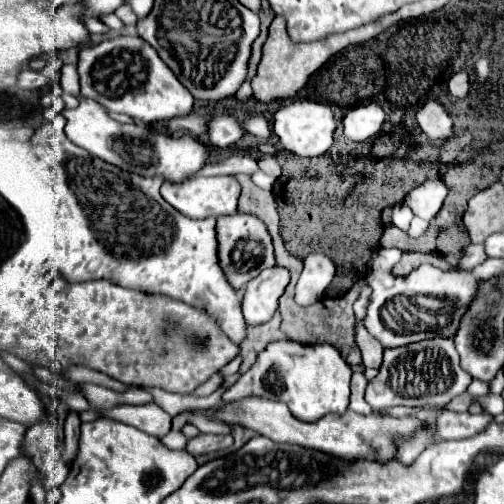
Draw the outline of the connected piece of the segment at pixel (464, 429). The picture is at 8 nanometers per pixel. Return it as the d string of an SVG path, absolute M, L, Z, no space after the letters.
M446 411L438 417L438 437L440 439L464 439L470 435L476 435L486 427L494 417L486 411L480 415L472 413L452 413Z

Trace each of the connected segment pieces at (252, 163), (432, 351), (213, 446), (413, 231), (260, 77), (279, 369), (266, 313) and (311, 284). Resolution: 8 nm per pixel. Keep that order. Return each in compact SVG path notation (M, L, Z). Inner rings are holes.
M233 155L226 160L211 164L206 164L204 169L200 169L195 176L219 176L219 175L237 175L248 174L251 175L259 169L257 161L248 156Z
M428 339L384 351L384 363L378 375L366 387L366 401L372 411L388 407L424 407L446 405L456 395L464 393L472 377L460 367L458 351L452 339Z
M200 433L198 437L190 439L186 449L192 455L200 455L200 453L212 453L212 451L220 451L232 445L232 435L204 435Z
M414 217L410 223L407 234L412 238L419 238L427 231L428 227L429 222L419 217Z
M408 5L402 7L400 11L392 13L392 15L384 15L380 17L376 23L368 23L356 29L350 29L346 33L336 33L336 35L328 35L326 39L314 41L314 43L292 43L292 39L288 39L288 31L286 31L286 23L284 19L274 17L272 25L270 25L270 35L268 41L264 45L264 55L262 61L258 65L258 75L252 79L252 89L254 89L254 97L258 101L274 101L276 97L294 97L302 87L306 87L308 77L318 71L332 55L336 55L338 51L356 45L356 43L364 43L368 39L374 39L378 33L386 31L392 23L400 21L402 17L406 19L408 15ZM402 9L406 9L406 13L402 13Z
M296 341L280 343L272 347L272 383L268 383L268 347L258 355L256 363L246 371L224 395L222 401L240 401L244 397L260 395L266 399L278 399L286 403L298 419L316 421L326 413L344 413L350 397L352 369L342 359L338 349L328 343L302 345Z
M280 265L264 269L258 277L254 277L246 285L242 303L246 323L248 325L266 323L278 309L278 299L282 297L288 283L290 283L290 271Z
M308 255L304 259L304 271L296 285L296 303L312 305L318 299L322 299L334 273L336 273L336 265L330 257Z

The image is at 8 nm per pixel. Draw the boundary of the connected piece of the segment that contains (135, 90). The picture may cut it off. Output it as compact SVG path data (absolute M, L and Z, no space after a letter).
M120 35L104 39L98 45L84 45L78 49L78 73L82 93L110 113L124 113L138 117L144 123L168 121L192 111L194 97L178 81L172 69L158 57L156 49L142 37Z

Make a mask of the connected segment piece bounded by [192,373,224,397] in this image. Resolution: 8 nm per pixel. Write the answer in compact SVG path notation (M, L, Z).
M214 373L202 387L198 387L192 395L196 395L196 397L208 397L208 395L212 395L216 389L220 389L222 383L224 383L224 375L222 375L222 373Z

